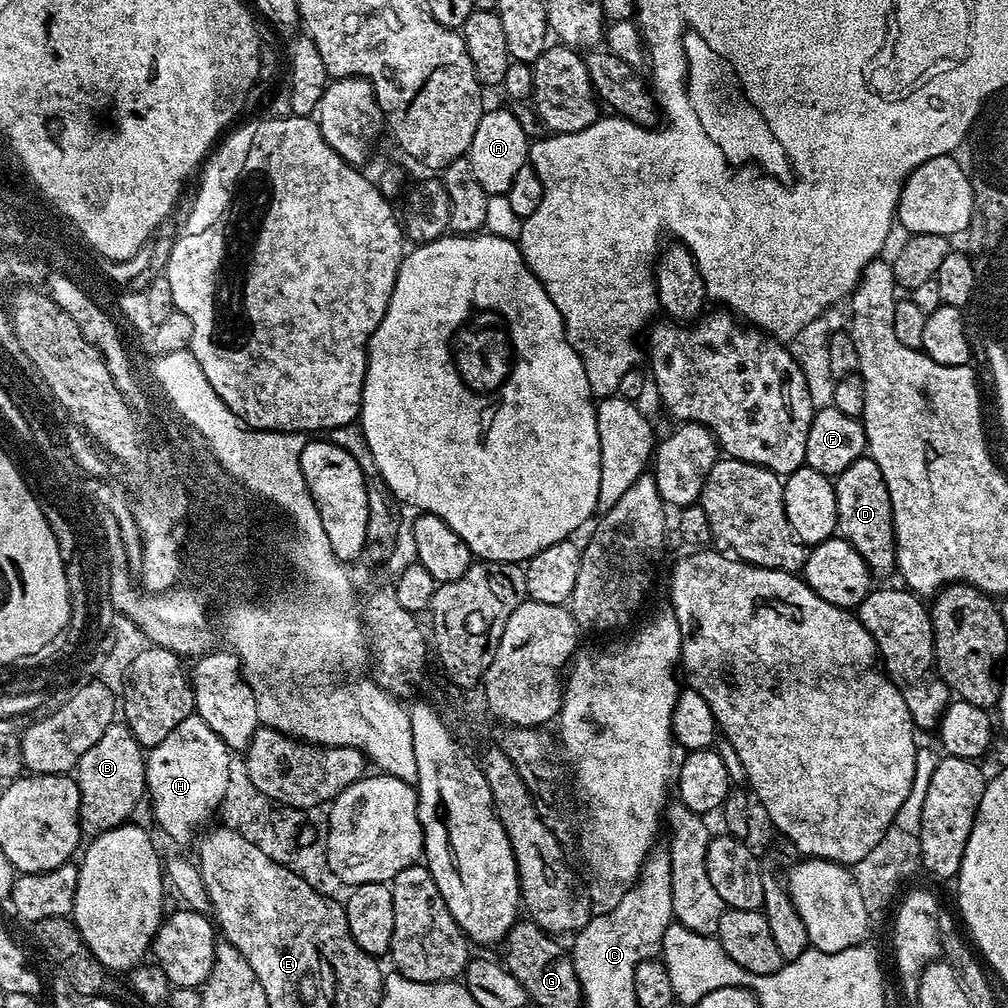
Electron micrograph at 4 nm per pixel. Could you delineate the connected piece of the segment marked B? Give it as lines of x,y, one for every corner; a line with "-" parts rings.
124,722
112,723
106,734
82,754
74,769
74,779
80,791
80,831
85,837
101,836
106,830
129,823
137,815
137,808
146,796
145,759
145,749

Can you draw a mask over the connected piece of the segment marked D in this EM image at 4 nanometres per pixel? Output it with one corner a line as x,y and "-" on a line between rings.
865,454
860,456
842,474
835,477
836,489
836,526
839,535
868,563
868,571
877,577
890,573
896,566
896,535
894,518
890,506
890,494
882,478
882,470

